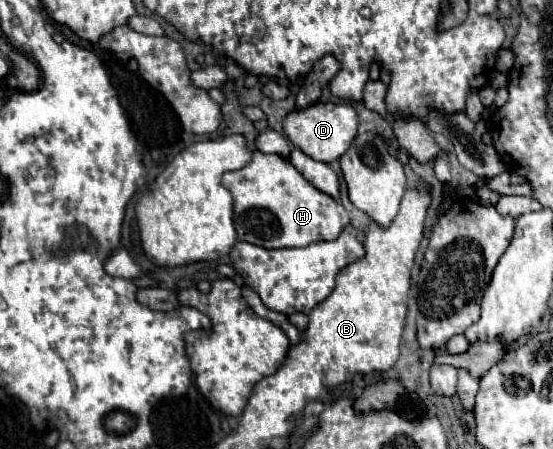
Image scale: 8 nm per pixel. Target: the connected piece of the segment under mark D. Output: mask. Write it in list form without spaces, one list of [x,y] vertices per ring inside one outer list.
[[[315,103],[309,105],[307,109],[293,111],[287,115],[285,125],[283,125],[285,135],[289,141],[299,147],[305,155],[309,155],[315,161],[321,163],[331,163],[337,161],[351,145],[351,141],[357,135],[357,113],[353,107],[345,105],[333,105],[333,103]]]

